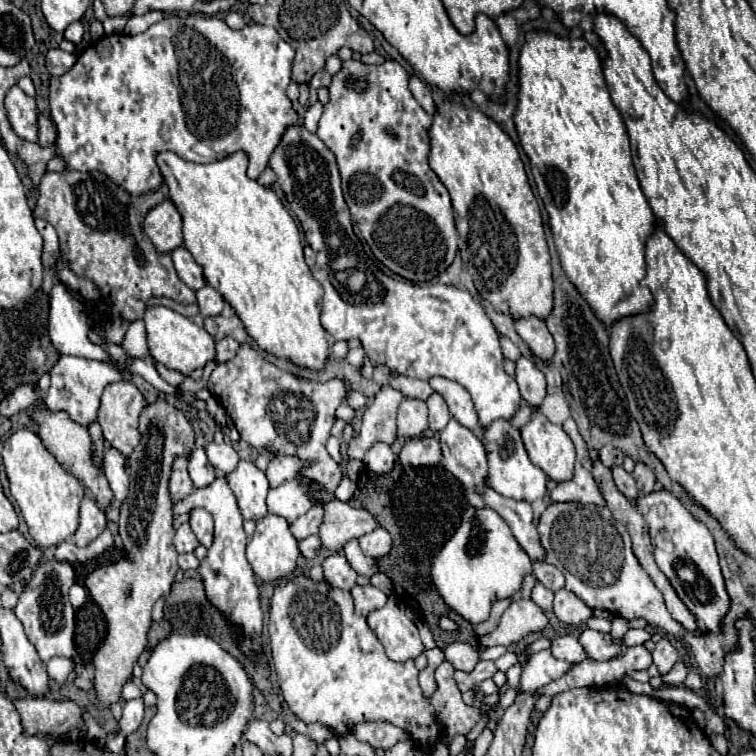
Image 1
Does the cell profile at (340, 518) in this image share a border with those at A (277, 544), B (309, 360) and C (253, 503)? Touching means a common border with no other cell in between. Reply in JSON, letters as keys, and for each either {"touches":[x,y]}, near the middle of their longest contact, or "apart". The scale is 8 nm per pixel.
{"A":"apart","B":"apart","C":"apart"}

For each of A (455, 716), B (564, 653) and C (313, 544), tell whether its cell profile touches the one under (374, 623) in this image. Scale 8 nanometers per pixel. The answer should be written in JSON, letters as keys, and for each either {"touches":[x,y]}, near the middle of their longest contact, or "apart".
{"A":{"touches":[383,647]},"B":"apart","C":"apart"}

